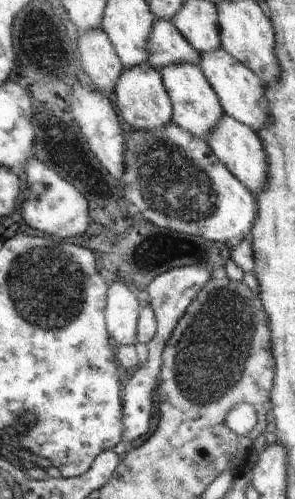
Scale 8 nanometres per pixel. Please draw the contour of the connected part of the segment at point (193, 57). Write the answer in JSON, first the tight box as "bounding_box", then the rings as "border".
{"bounding_box":[146,19,200,69],"border":[[[155,19],[146,44],[150,66],[157,69],[171,63],[191,63],[198,66],[200,54],[175,28],[171,21]]]}

